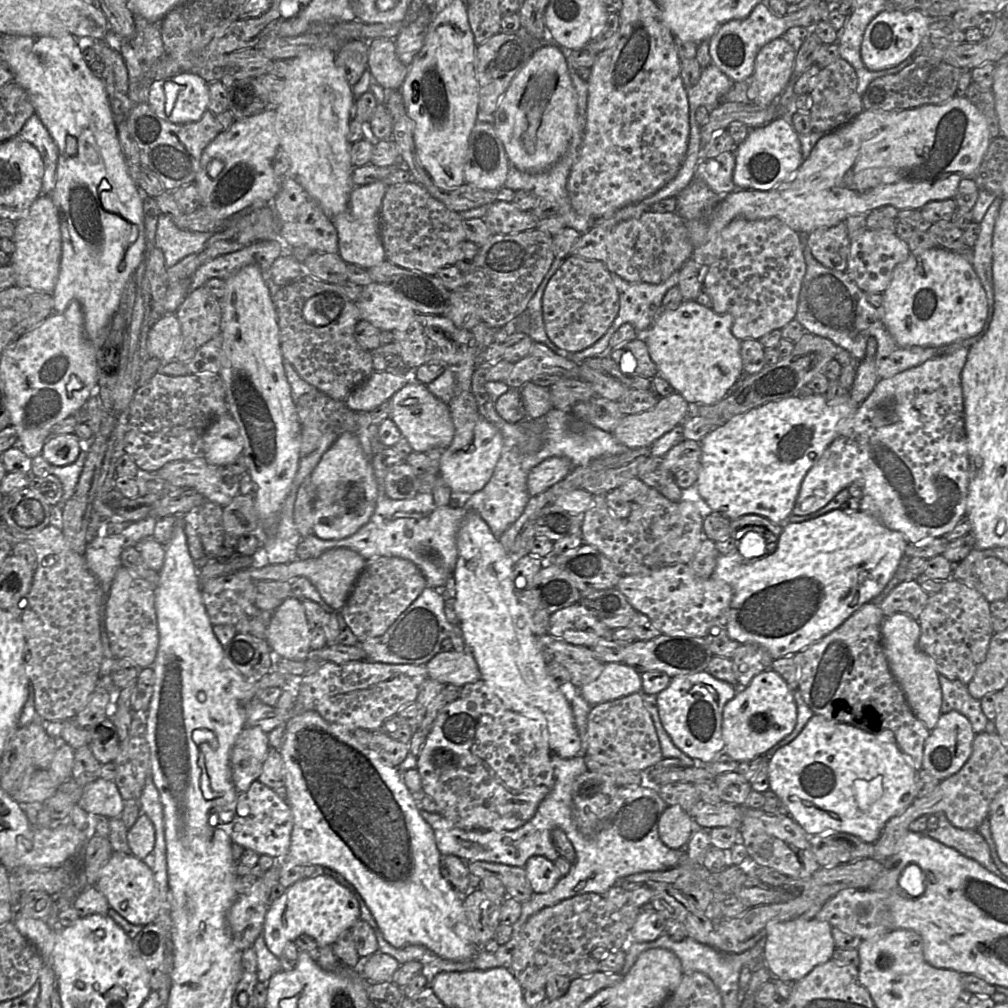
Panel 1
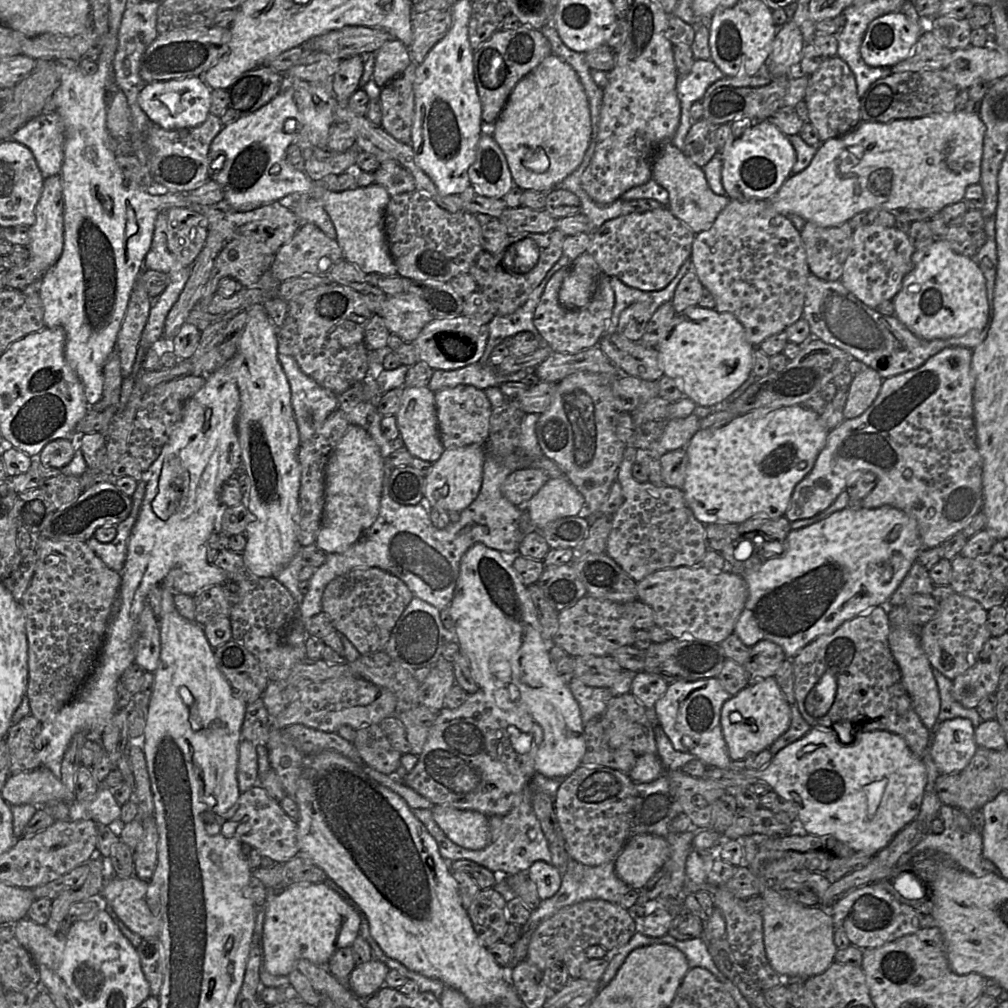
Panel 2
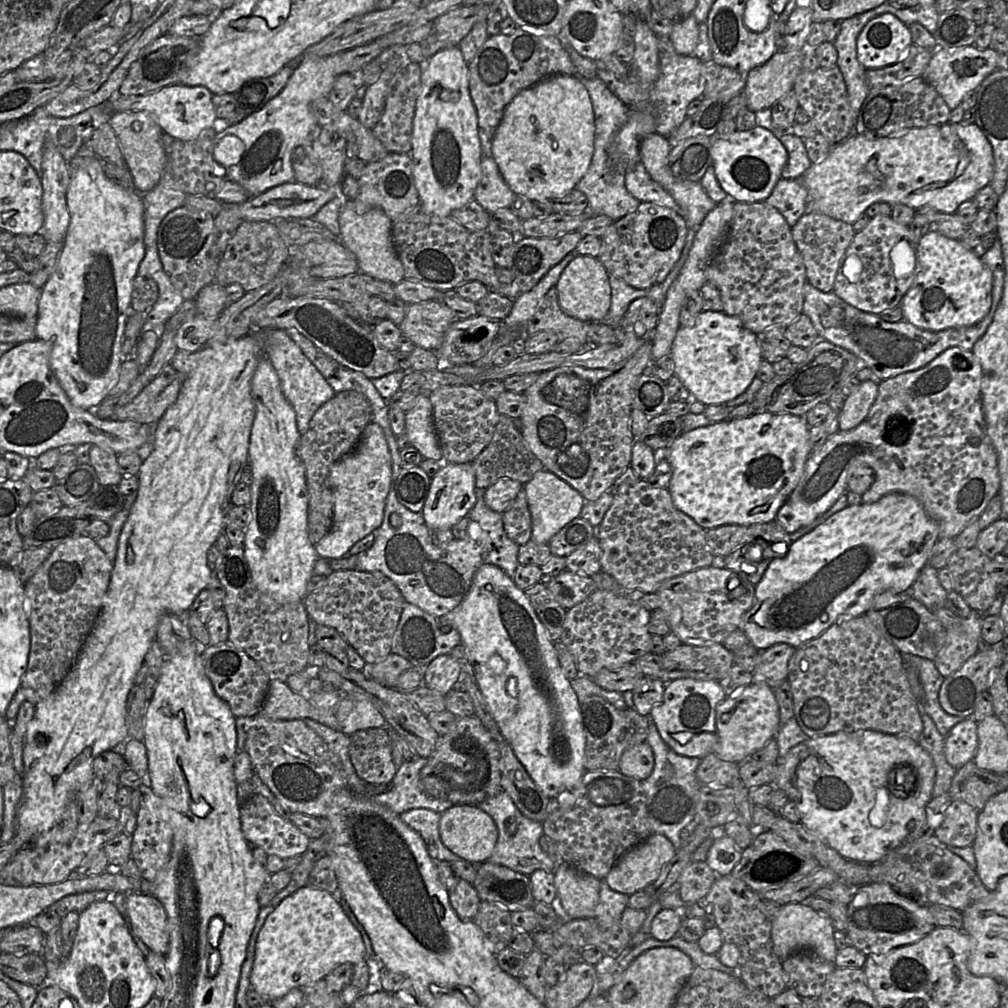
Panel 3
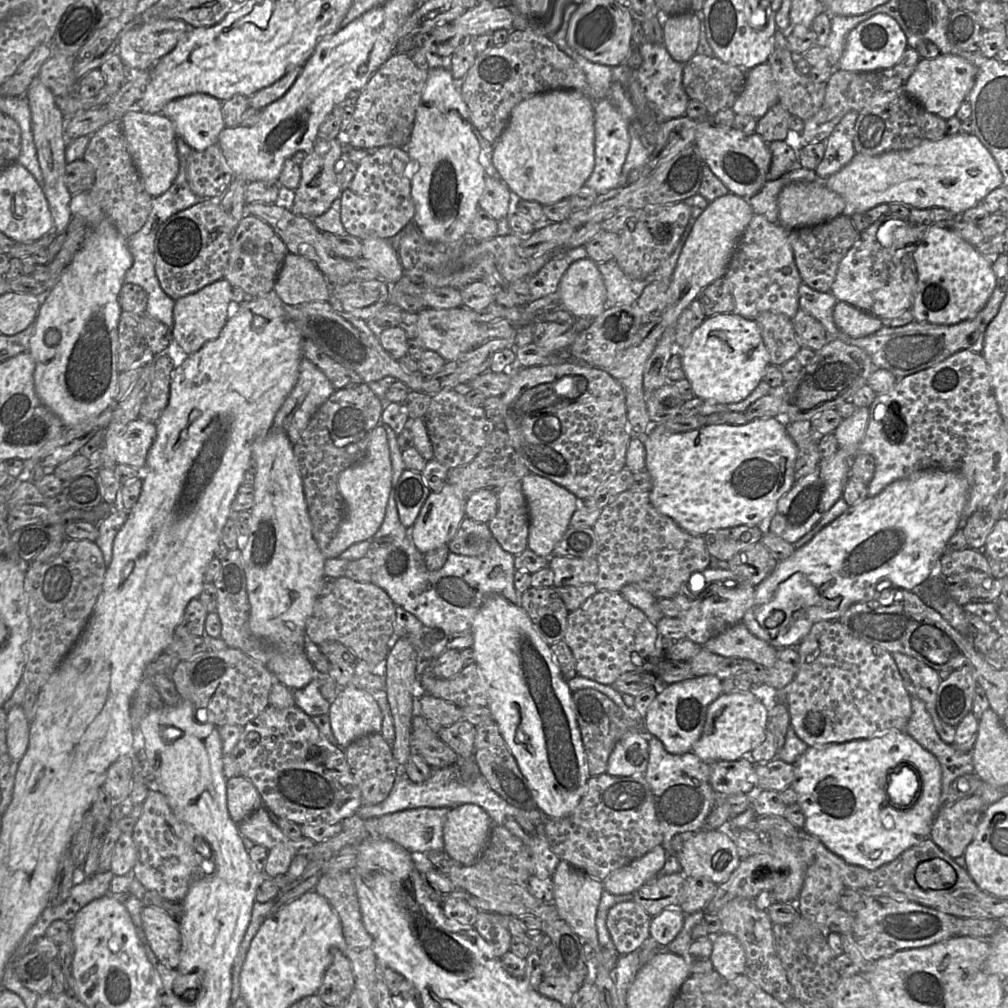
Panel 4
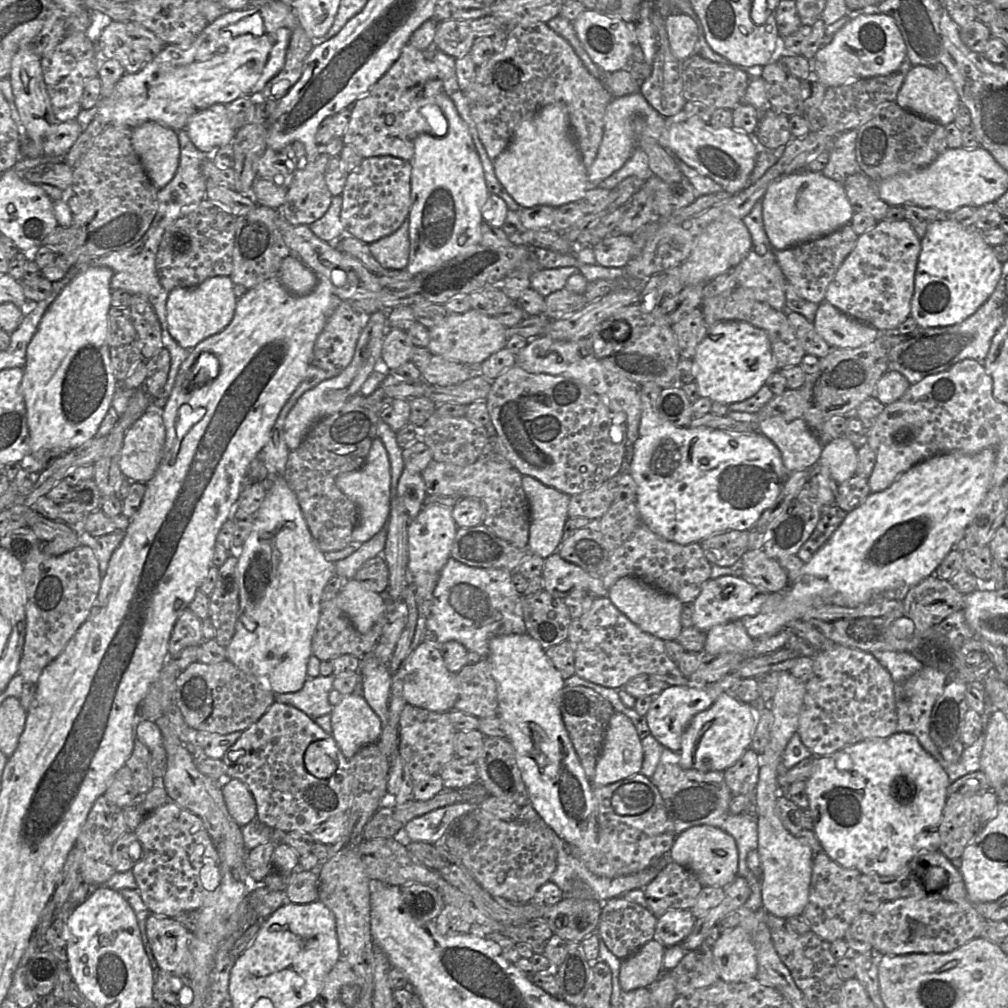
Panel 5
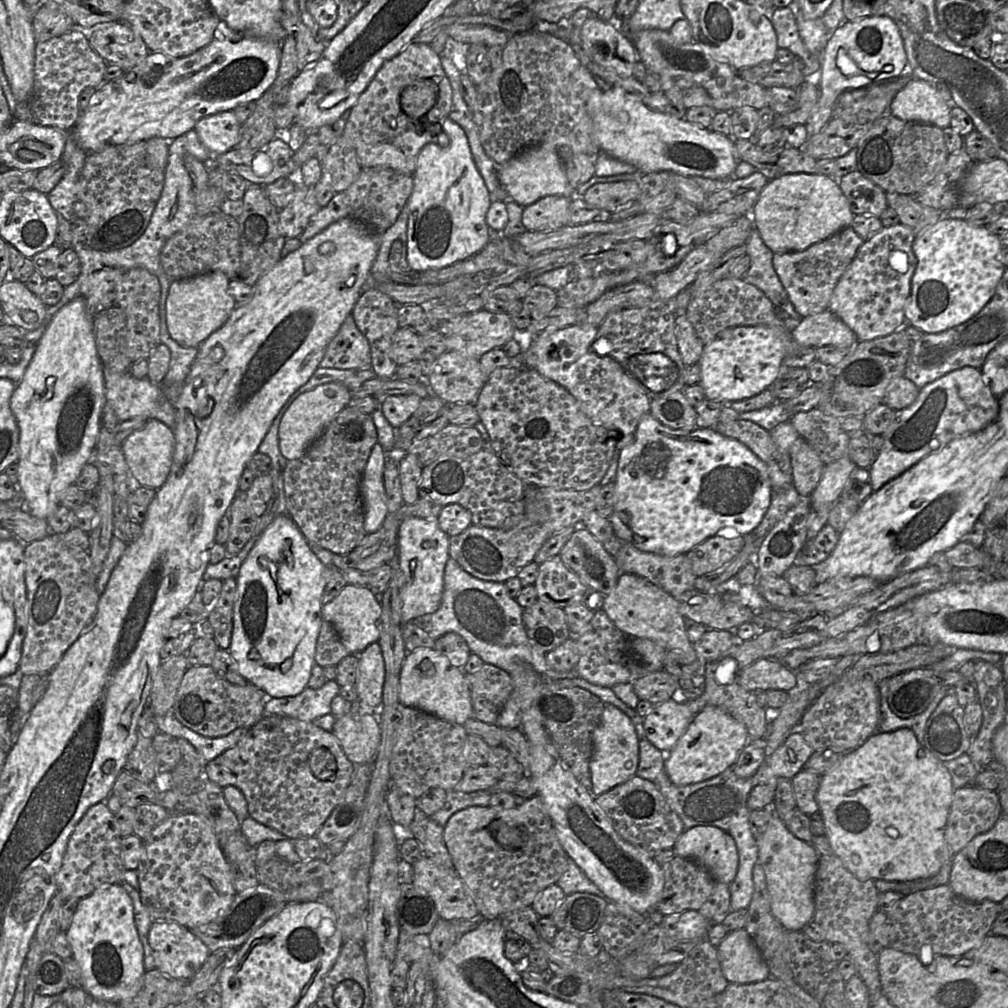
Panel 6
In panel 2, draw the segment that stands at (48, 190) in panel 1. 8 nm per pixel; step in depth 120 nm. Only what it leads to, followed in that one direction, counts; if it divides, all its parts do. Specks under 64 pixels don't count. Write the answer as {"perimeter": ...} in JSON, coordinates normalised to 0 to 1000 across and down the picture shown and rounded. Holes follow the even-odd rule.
{"perimeter":[[[57,111],[30,118],[11,138],[31,149],[44,178],[60,173],[65,136],[63,121]]]}

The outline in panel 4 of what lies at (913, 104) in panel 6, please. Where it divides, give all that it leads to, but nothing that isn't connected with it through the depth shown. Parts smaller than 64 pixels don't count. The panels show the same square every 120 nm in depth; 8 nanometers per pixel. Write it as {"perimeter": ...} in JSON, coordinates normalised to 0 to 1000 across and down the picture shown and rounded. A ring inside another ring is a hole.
{"perimeter":[[[933,53],[929,58],[915,58],[902,77],[898,91],[918,109],[938,119],[948,115],[954,101],[959,97],[967,82],[968,66],[956,58]]]}

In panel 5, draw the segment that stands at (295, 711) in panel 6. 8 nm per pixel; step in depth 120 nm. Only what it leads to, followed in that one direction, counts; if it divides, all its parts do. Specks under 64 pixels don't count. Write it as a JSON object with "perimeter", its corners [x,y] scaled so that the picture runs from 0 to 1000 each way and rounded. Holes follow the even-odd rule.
{"perimeter":[[[331,670],[305,673],[301,682],[290,688],[274,688],[273,696],[289,699],[309,713],[328,708],[330,700],[325,690],[330,683]]]}

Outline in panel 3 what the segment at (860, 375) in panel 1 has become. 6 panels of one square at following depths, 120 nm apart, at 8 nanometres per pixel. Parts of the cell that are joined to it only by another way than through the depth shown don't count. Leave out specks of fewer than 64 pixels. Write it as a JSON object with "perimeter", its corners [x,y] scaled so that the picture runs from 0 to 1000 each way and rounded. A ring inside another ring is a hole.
{"perimeter":[[[855,378],[850,387],[839,395],[833,409],[833,428],[845,427],[857,418],[870,395],[871,386],[872,380],[870,378]]]}

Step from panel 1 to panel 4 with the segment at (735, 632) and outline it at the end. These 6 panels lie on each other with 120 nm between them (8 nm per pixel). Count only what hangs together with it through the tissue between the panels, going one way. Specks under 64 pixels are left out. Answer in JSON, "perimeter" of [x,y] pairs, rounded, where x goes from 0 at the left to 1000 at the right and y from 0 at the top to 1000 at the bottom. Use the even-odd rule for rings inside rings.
{"perimeter":[[[915,465],[887,477],[872,490],[842,502],[803,539],[772,559],[768,566],[750,582],[746,600],[735,617],[745,628],[771,644],[791,643],[807,619],[831,615],[848,598],[869,597],[871,588],[883,589],[882,585],[912,584],[930,566],[939,538],[953,524],[959,492],[960,479],[950,468]]]}

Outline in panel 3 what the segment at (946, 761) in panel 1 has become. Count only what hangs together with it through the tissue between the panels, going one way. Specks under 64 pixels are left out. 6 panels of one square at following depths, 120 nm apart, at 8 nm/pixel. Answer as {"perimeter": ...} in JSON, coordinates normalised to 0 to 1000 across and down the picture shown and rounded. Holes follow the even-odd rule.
{"perimeter":[[[958,712],[938,730],[937,747],[943,760],[950,763],[966,753],[970,740],[969,718]]]}

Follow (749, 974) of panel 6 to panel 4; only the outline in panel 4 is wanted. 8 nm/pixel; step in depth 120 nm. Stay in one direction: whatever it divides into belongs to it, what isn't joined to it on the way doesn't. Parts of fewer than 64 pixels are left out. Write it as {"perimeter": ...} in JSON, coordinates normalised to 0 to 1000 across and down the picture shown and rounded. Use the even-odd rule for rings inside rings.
{"perimeter":[[[714,926],[707,929],[707,942],[704,952],[708,962],[719,970],[729,970],[739,964],[738,941],[726,927]]]}

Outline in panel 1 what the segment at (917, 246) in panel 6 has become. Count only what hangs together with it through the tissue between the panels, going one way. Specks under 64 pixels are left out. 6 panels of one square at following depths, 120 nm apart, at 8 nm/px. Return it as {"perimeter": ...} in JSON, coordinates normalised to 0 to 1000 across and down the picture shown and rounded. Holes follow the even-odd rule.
{"perimeter":[[[934,245],[904,251],[900,258],[891,262],[876,296],[875,305],[870,307],[874,307],[883,331],[895,343],[937,343],[958,336],[971,336],[979,326],[979,294],[964,262],[951,251]]]}

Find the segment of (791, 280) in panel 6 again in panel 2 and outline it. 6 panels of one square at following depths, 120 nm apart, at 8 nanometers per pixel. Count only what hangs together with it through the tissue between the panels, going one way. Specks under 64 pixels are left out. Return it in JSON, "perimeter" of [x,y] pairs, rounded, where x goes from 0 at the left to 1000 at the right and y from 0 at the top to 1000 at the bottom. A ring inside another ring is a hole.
{"perimeter":[[[800,220],[794,230],[805,272],[818,279],[834,276],[846,227],[841,221],[814,225]]]}

